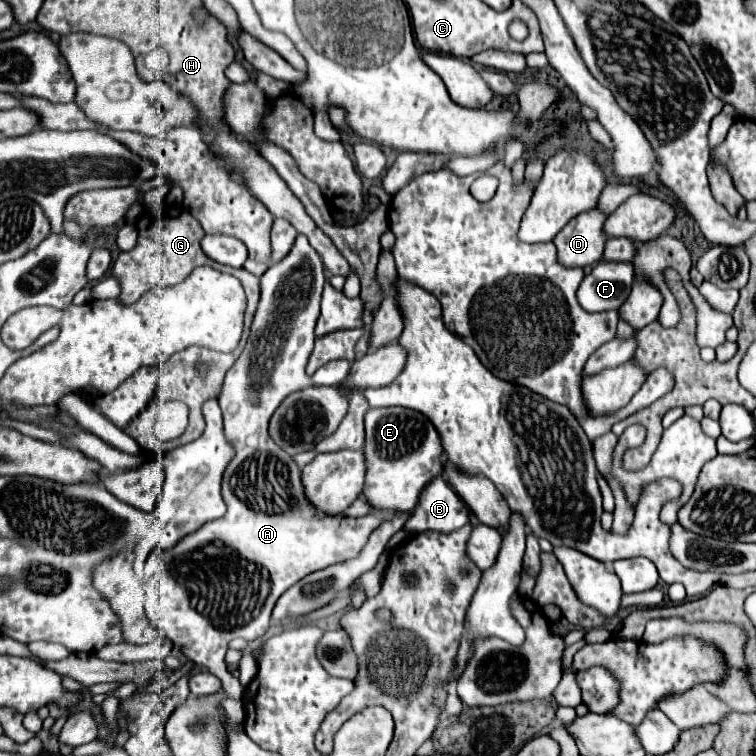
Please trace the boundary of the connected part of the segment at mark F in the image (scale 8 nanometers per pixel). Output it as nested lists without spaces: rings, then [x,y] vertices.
[[[601,260],[591,274],[587,274],[577,290],[577,300],[587,312],[617,310],[629,296],[633,284],[633,266],[607,264]]]

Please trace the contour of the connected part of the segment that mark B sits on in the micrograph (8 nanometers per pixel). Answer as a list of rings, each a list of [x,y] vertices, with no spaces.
[[[437,476],[421,492],[419,504],[405,520],[403,530],[409,534],[425,530],[453,532],[467,522],[469,522],[469,512],[465,502],[453,492],[453,488],[449,488],[443,476]]]

